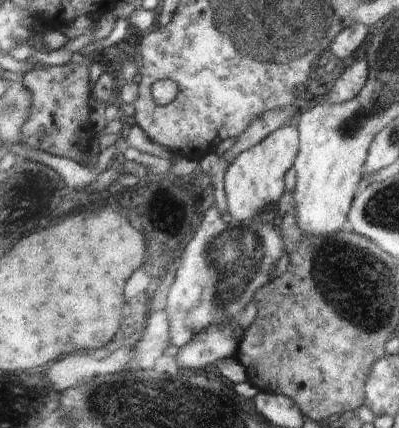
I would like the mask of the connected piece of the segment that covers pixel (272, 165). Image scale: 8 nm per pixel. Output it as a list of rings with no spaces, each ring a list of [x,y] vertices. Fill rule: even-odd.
[[[290,123],[271,134],[268,134],[259,144],[242,152],[226,169],[224,173],[224,189],[227,197],[229,214],[237,221],[255,218],[259,210],[276,205],[285,191],[284,176],[289,168],[294,166],[299,150],[298,128]]]

